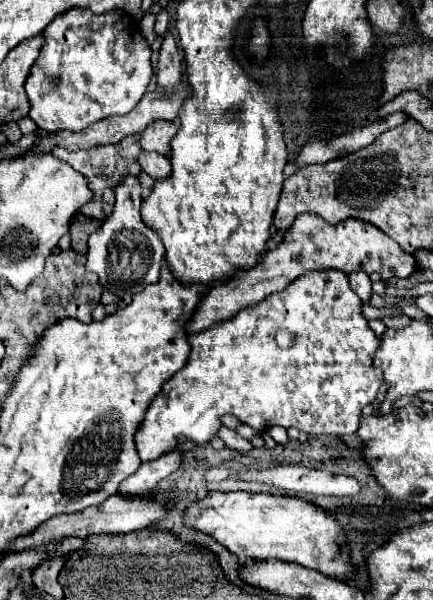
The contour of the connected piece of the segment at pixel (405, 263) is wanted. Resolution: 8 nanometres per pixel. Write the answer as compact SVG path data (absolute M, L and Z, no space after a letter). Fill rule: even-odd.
M300 214L294 226L286 230L284 240L274 250L268 250L252 270L240 270L232 280L210 286L206 294L200 298L184 330L188 334L196 334L224 320L230 320L242 308L252 306L262 298L284 290L288 284L292 284L296 278L300 278L306 272L342 270L350 274L350 272L362 270L366 274L378 272L386 282L390 278L408 278L414 272L414 266L416 266L414 256L404 252L398 246L398 242L394 242L390 236L386 236L382 230L378 230L370 222L346 218L338 224L328 224L326 220L314 214Z

